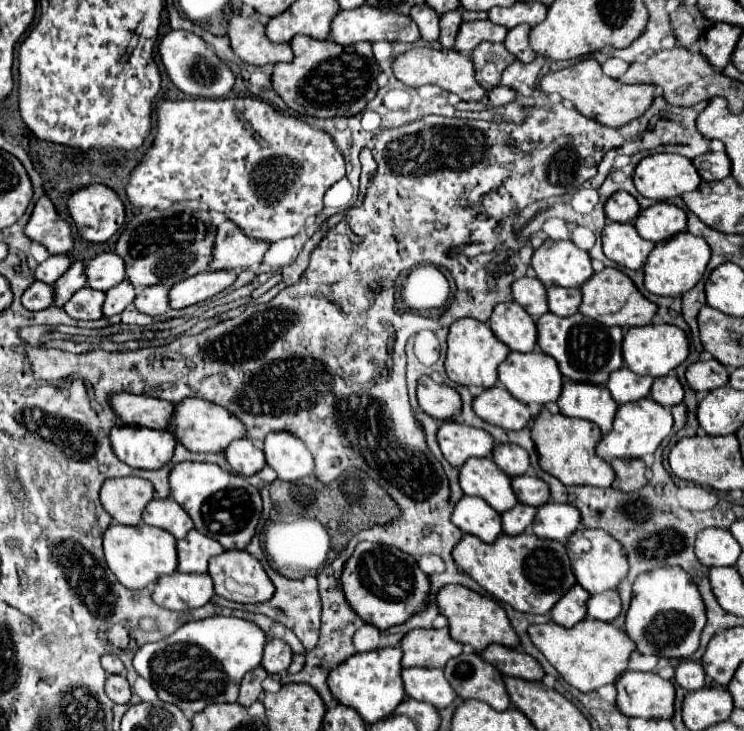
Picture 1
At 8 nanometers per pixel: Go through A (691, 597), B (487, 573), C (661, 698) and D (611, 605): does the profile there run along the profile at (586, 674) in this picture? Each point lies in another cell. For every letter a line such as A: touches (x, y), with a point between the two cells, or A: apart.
A: touches (631, 640)
B: touches (567, 627)
C: touches (620, 676)
D: touches (600, 619)

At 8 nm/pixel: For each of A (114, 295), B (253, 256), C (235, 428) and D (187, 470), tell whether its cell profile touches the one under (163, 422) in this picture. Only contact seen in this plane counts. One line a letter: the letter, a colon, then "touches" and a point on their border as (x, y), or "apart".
A: apart
B: apart
C: touches (172, 418)
D: apart

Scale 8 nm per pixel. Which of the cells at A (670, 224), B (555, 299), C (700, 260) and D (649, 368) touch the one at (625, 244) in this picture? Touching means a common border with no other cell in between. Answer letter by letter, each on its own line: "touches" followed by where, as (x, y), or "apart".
A: touches (640, 235)
B: apart
C: touches (648, 256)
D: apart

